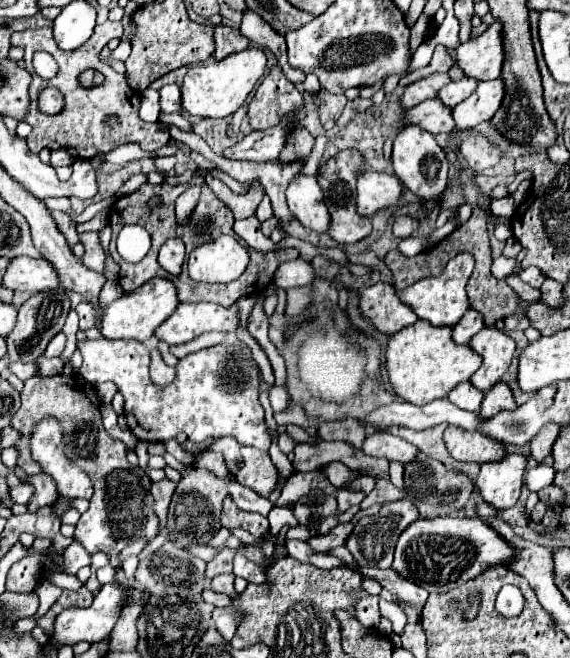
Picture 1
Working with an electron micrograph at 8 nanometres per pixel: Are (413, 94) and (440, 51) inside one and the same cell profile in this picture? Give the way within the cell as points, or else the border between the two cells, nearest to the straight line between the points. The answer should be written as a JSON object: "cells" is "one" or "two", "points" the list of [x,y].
{"cells":"two","points":[[404,88],[415,81],[429,77],[429,75],[448,73]]}

